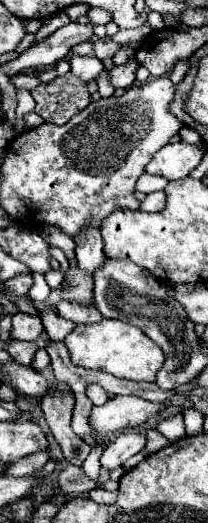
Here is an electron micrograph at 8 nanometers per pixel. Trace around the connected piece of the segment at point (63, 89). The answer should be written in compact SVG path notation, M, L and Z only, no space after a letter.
M73 73L61 75L51 83L41 83L31 91L35 99L35 113L43 117L45 123L65 125L73 115L91 103L87 85L79 81Z

